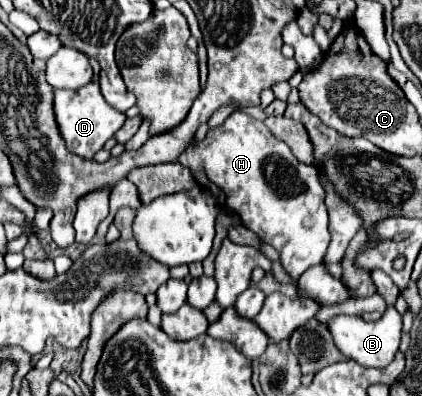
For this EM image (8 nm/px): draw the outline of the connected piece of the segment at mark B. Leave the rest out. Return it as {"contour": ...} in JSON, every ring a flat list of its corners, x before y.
{"contour":[[379,269,372,271,371,277,377,286,377,292,388,304,383,317,379,321,369,323,369,321,363,321,357,315,337,315,337,317,329,319,325,325,327,325,329,333,333,335,335,347,347,359,351,359,351,361,355,361,363,367,387,367,393,361,395,351,399,349,399,339,401,339,401,315,395,309,395,302,400,295,400,291,391,278]]}

